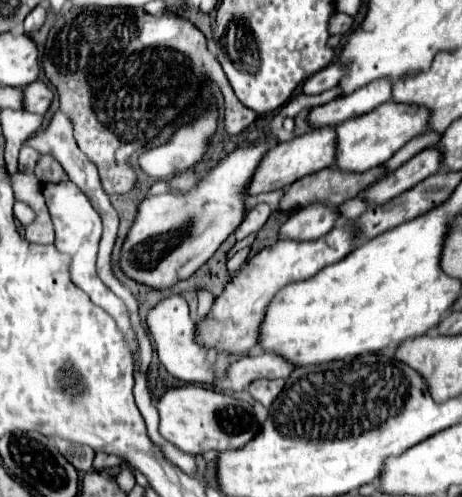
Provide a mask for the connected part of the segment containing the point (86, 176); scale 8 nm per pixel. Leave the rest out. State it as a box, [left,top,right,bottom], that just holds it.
[25,111,151,371]

